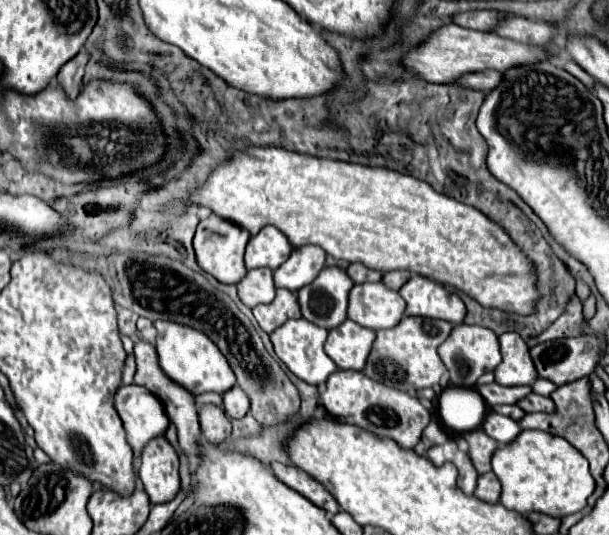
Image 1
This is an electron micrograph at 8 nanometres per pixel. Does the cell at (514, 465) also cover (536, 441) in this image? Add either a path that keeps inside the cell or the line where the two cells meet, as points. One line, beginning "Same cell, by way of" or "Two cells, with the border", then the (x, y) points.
Same cell, by way of (525, 437)

